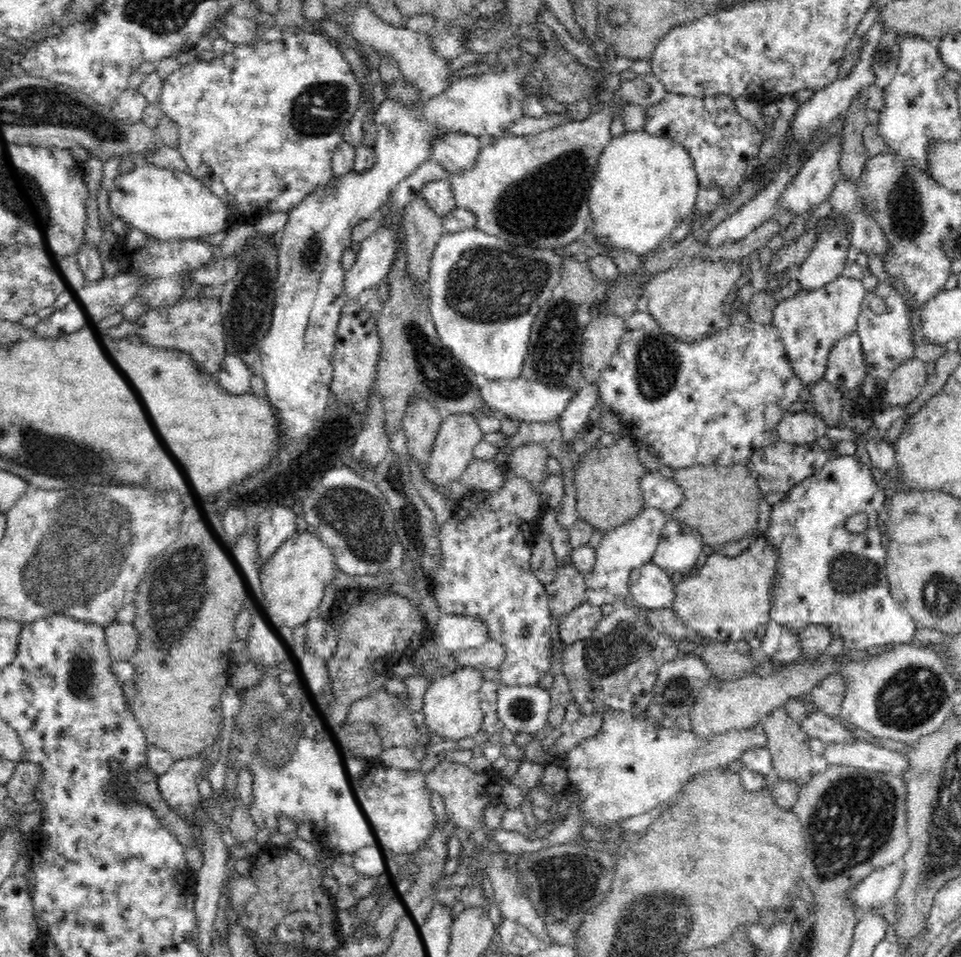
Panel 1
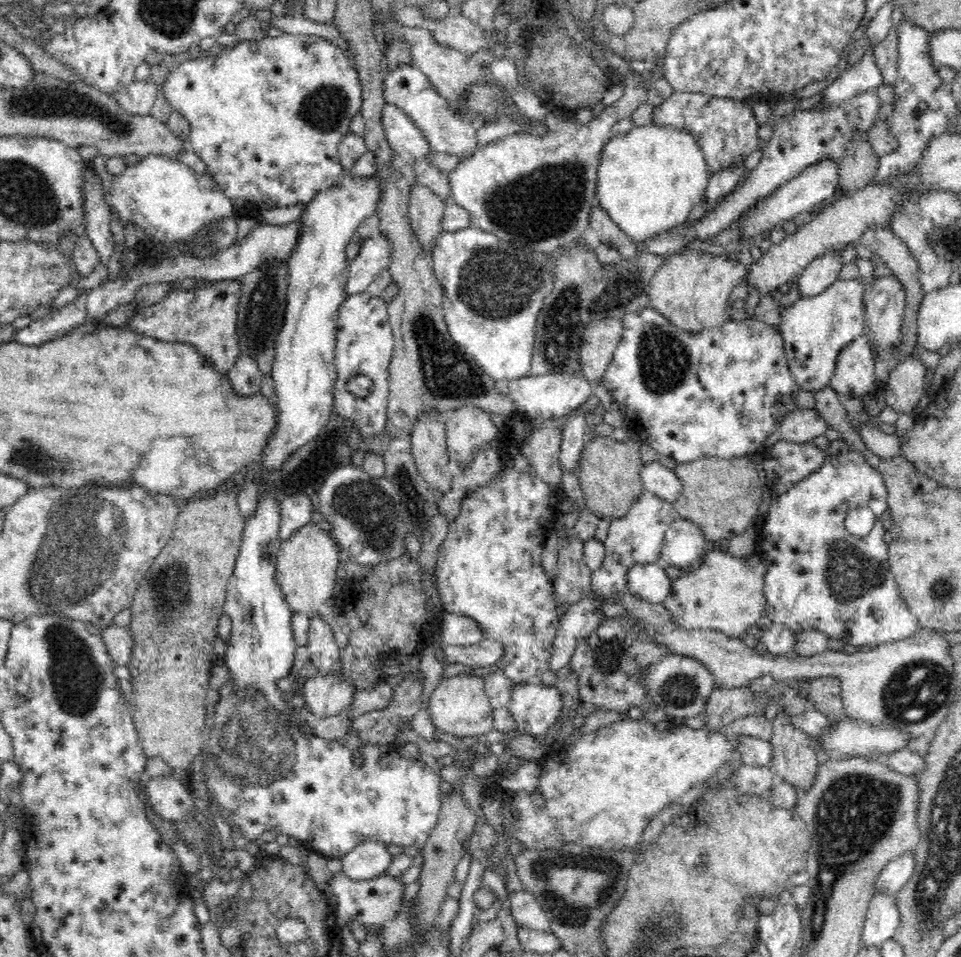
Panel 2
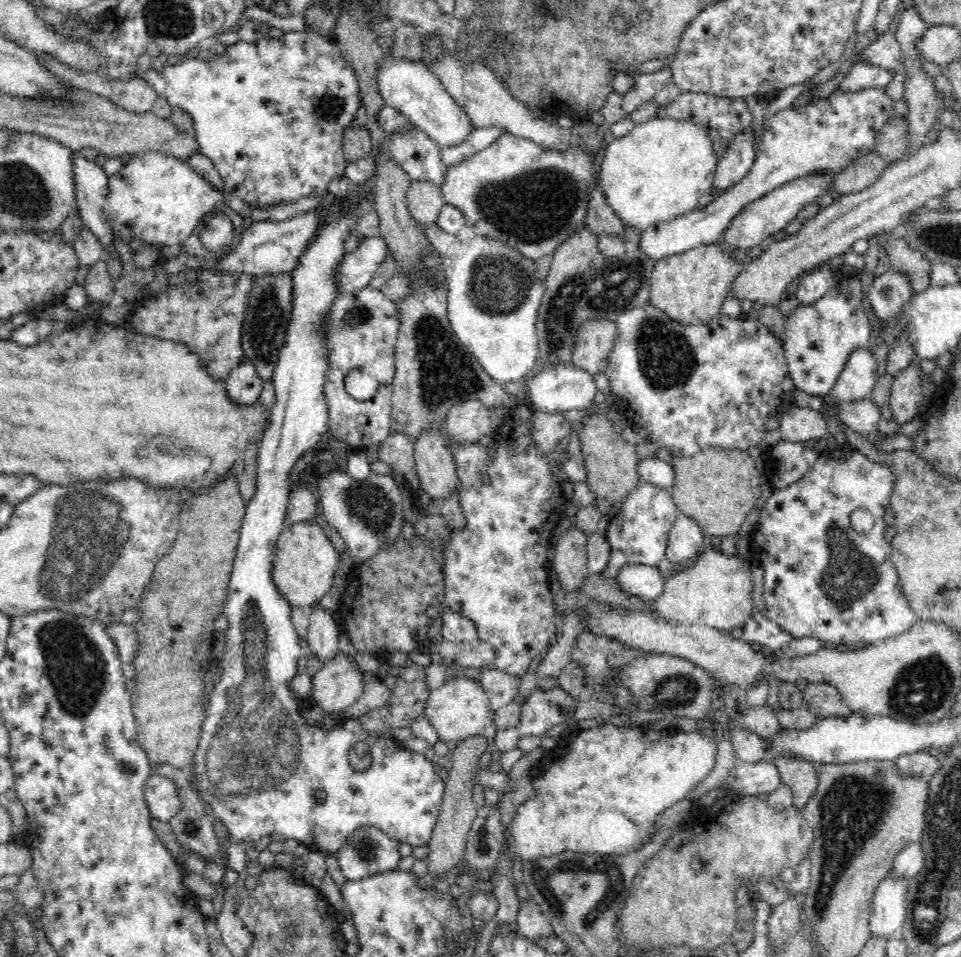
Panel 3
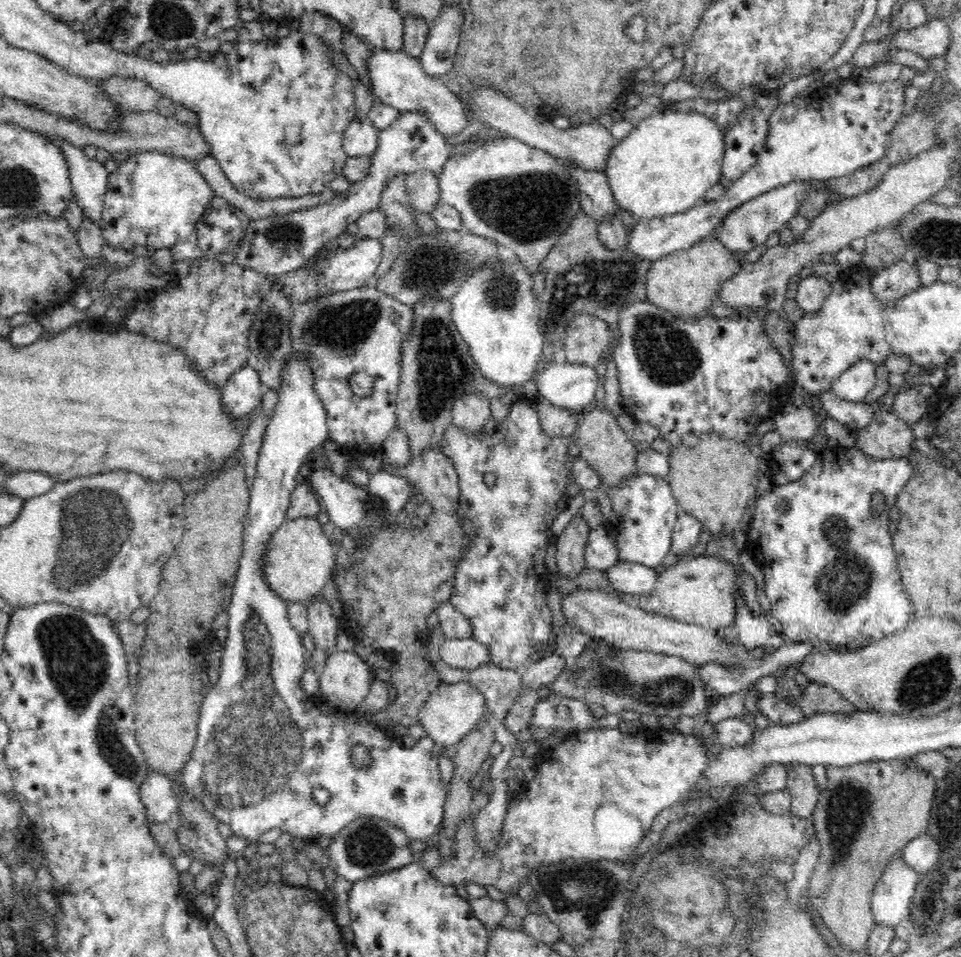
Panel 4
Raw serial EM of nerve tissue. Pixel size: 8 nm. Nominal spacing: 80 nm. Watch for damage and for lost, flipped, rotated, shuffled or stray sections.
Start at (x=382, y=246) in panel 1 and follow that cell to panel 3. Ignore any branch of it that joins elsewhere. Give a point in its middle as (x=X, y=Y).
(x=357, y=269)

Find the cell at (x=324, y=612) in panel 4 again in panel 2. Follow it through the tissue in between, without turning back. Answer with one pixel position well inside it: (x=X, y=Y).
(x=324, y=652)

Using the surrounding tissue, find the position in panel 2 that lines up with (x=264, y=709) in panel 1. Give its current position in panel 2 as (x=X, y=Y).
(x=252, y=715)

